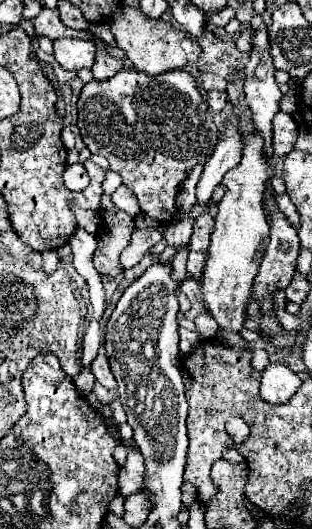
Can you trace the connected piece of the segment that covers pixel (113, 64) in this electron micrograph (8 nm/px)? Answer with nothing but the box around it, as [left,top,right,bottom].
[91,47,123,81]

